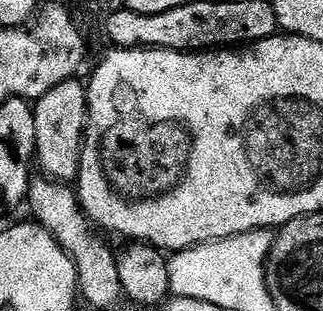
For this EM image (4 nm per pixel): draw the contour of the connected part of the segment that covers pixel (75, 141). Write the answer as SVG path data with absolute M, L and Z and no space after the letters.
M70 80L59 84L47 92L47 96L38 99L33 106L35 116L35 155L36 165L46 179L62 184L76 183L79 164L81 163L81 146L85 143L85 125L89 119L87 90L80 81Z

